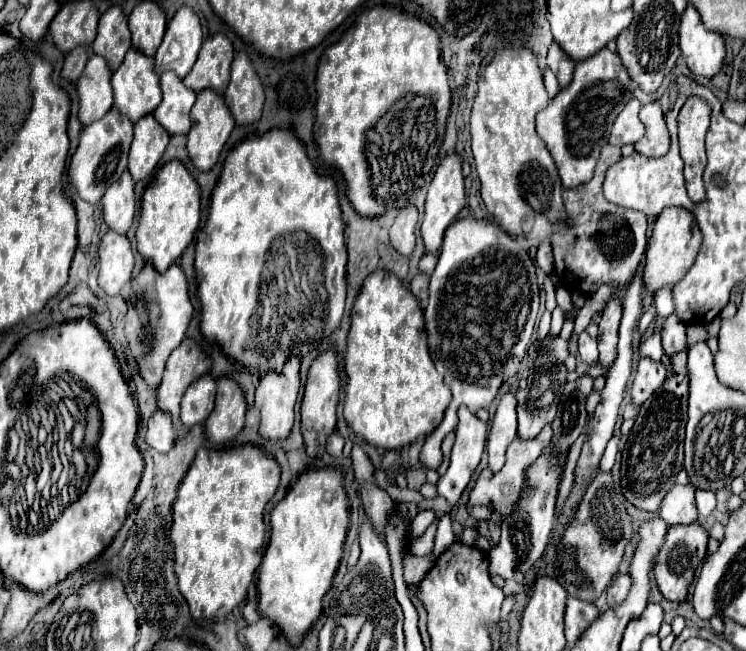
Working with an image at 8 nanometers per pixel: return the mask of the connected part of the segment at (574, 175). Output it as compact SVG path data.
M603 47L595 55L577 63L571 85L561 89L551 99L549 107L537 115L537 133L557 165L563 189L573 189L591 179L595 163L603 147L609 143L615 115L619 115L631 99L631 77L627 75L627 69L617 53Z

